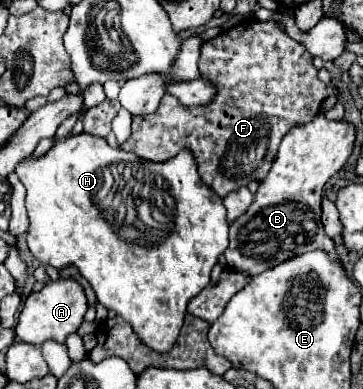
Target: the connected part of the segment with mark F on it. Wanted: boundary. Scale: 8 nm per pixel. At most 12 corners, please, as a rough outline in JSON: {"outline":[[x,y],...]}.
{"outline":[[276,20],[206,40],[214,102],[164,94],[122,150],[190,150],[220,198],[262,182],[334,84]]}

